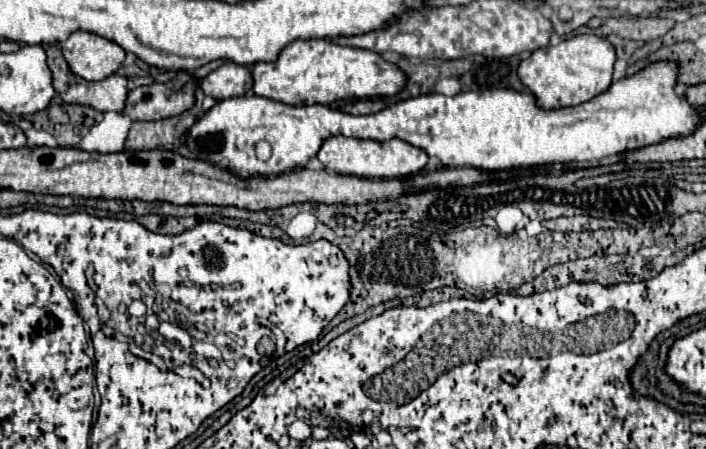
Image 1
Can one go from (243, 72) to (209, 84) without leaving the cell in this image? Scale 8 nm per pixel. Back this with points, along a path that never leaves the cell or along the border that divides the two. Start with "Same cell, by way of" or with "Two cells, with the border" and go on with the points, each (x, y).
Same cell, by way of (234, 77), (221, 79)

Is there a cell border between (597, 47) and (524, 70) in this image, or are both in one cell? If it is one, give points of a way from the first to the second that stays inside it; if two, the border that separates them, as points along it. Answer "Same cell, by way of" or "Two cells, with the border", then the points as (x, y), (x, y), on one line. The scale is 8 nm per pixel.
Same cell, by way of (596, 49)

